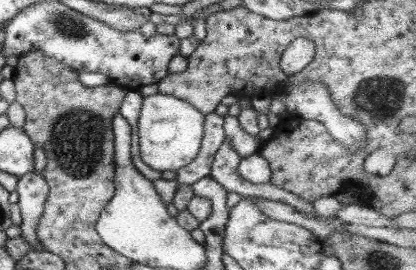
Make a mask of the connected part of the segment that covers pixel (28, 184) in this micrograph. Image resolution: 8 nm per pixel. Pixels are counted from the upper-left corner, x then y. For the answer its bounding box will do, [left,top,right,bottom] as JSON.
[17,173,49,252]

